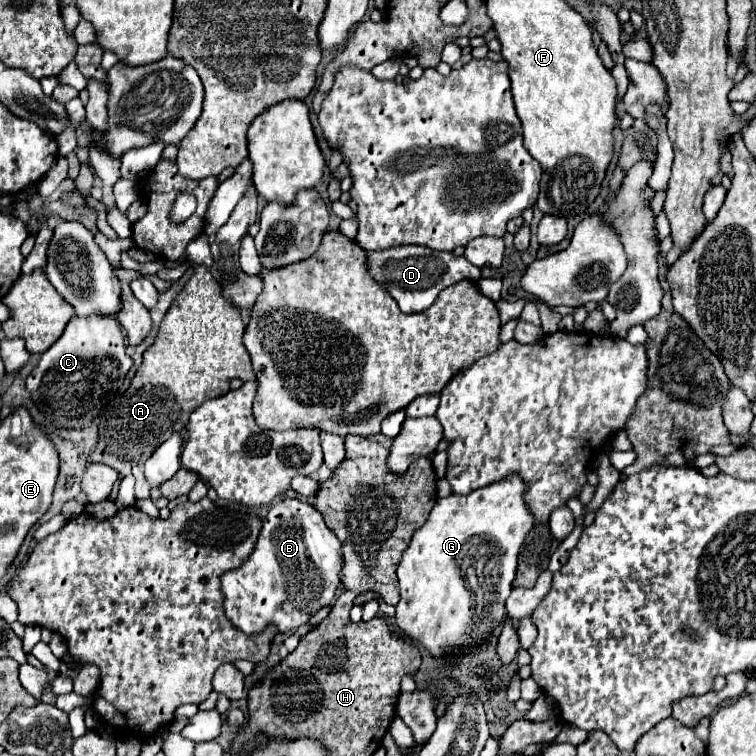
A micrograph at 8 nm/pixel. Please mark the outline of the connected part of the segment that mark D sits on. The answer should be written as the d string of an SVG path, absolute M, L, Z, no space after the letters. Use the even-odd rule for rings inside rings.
M407 245L407 247L389 247L383 251L369 251L369 271L371 275L387 287L391 297L397 301L403 313L415 313L427 309L441 289L469 279L477 281L481 277L481 269L469 263L465 257L457 257L451 251L431 251L429 247Z

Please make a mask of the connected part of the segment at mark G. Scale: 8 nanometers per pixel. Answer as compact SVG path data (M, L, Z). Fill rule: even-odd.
M519 475L505 477L469 495L449 495L437 499L427 521L413 533L407 551L397 567L401 599L397 603L397 625L417 639L431 655L445 655L451 649L463 649L465 639L487 637L505 617L505 599L515 579L519 547L533 529L535 519L525 503L527 485Z

